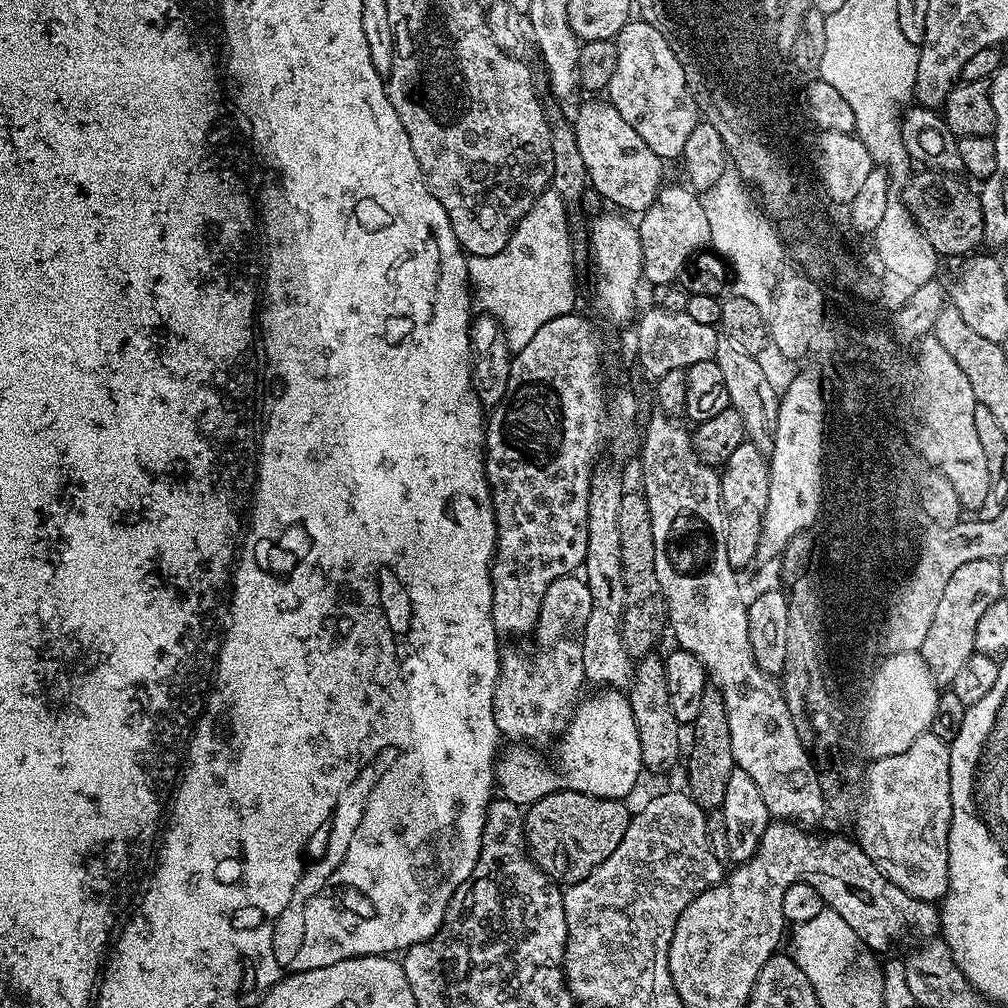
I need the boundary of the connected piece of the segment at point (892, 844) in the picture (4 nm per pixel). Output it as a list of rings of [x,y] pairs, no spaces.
[[[932,731],[910,742],[902,754],[881,756],[865,771],[864,793],[855,813],[854,840],[894,886],[919,900],[943,901],[948,892],[950,802],[949,745]]]

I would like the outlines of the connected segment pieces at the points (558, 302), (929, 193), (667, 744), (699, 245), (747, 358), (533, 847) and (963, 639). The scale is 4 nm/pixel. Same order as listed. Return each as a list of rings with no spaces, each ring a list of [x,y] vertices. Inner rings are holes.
[[[549,186],[530,206],[530,210],[516,223],[516,228],[512,231],[510,242],[502,250],[498,250],[498,254],[490,254],[489,256],[468,256],[468,283],[471,291],[474,293],[474,300],[477,305],[480,304],[487,315],[493,316],[503,328],[506,334],[506,342],[513,353],[520,352],[522,346],[526,346],[526,342],[530,342],[530,338],[534,338],[534,334],[538,334],[538,330],[542,330],[542,326],[546,326],[546,322],[550,322],[559,316],[569,315],[573,311],[572,308],[576,304],[576,288],[573,285],[576,280],[576,268],[572,265],[572,232],[568,229],[568,212],[569,205],[565,204],[563,198],[556,193],[555,188]]]
[[[920,170],[903,185],[902,199],[910,210],[913,220],[922,230],[922,234],[934,246],[934,250],[941,256],[964,256],[967,252],[975,253],[976,247],[984,244],[984,231],[982,230],[982,206],[979,195],[972,192],[960,181],[961,177],[947,172],[933,172],[931,170]]]
[[[656,654],[639,657],[632,679],[626,689],[630,710],[634,714],[634,726],[638,728],[638,746],[642,748],[642,762],[647,771],[660,772],[676,759],[681,759],[680,732],[682,725],[670,710],[670,696],[666,690],[666,670],[663,659]]]
[[[672,184],[661,187],[652,205],[639,217],[638,231],[642,242],[643,279],[649,285],[670,284],[680,279],[680,271],[698,251],[710,244],[710,222],[706,222],[704,201],[692,188]]]
[[[723,338],[718,340],[715,361],[722,370],[722,375],[726,377],[726,394],[729,405],[734,410],[738,410],[738,414],[742,414],[745,437],[754,446],[758,446],[760,452],[771,453],[780,405],[778,388],[776,392],[771,378],[764,373],[763,366],[759,364],[761,361],[757,357],[738,350],[729,340]]]
[[[551,792],[527,805],[524,843],[537,866],[561,886],[582,882],[622,842],[630,819],[624,800],[587,796],[581,792]]]
[[[995,560],[966,562],[966,566],[958,566],[958,570],[950,574],[950,582],[946,582],[946,590],[942,590],[942,598],[938,598],[938,610],[934,610],[934,622],[930,622],[926,642],[922,642],[919,650],[926,666],[936,677],[937,685],[951,685],[954,674],[958,674],[966,658],[976,651],[974,630],[978,630],[982,613],[994,601],[1001,599],[1005,592],[1002,570]]]

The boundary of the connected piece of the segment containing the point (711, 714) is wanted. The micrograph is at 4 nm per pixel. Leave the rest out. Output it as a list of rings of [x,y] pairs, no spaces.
[[[708,685],[703,692],[701,709],[698,718],[690,726],[692,732],[692,744],[690,752],[686,754],[686,772],[688,785],[686,790],[700,808],[706,812],[719,809],[725,800],[726,781],[730,779],[733,768],[736,767],[736,759],[732,757],[730,750],[730,734],[726,722],[725,702],[722,701],[721,691],[717,687]]]

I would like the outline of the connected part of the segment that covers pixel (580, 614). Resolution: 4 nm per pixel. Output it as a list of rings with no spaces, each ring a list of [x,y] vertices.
[[[579,575],[563,576],[546,590],[546,598],[542,598],[542,610],[538,614],[536,630],[532,644],[532,657],[523,656],[514,649],[505,647],[500,653],[500,673],[494,690],[494,722],[498,726],[501,737],[512,742],[531,742],[541,746],[548,739],[559,737],[568,726],[572,714],[581,699],[580,687],[585,687],[584,667],[582,666],[582,634],[586,626],[586,618],[590,618],[590,590],[587,583]]]

